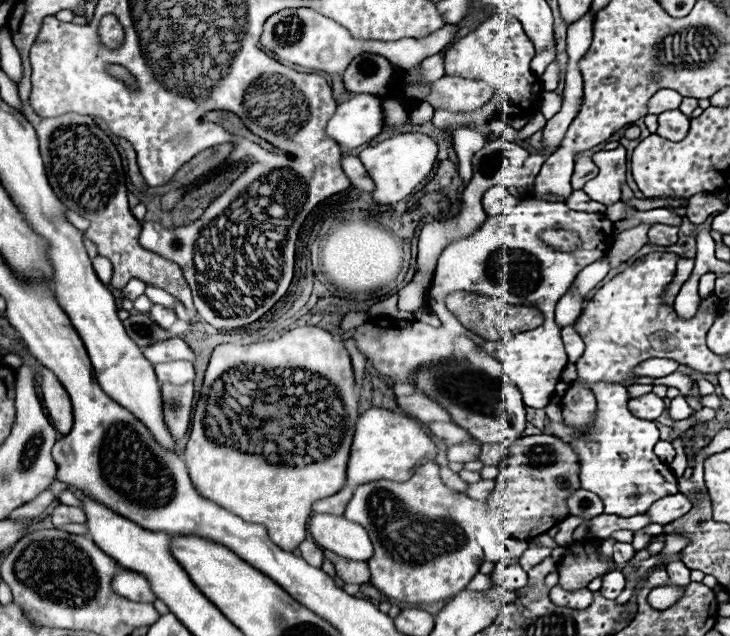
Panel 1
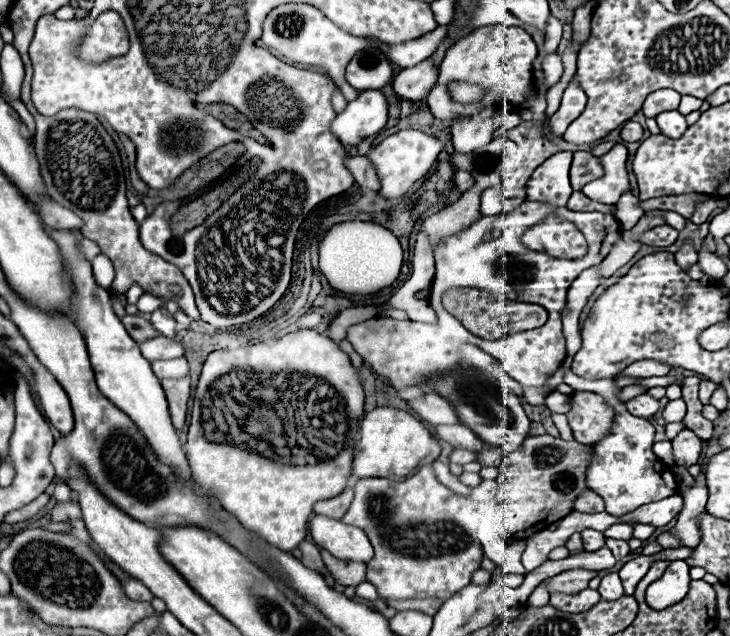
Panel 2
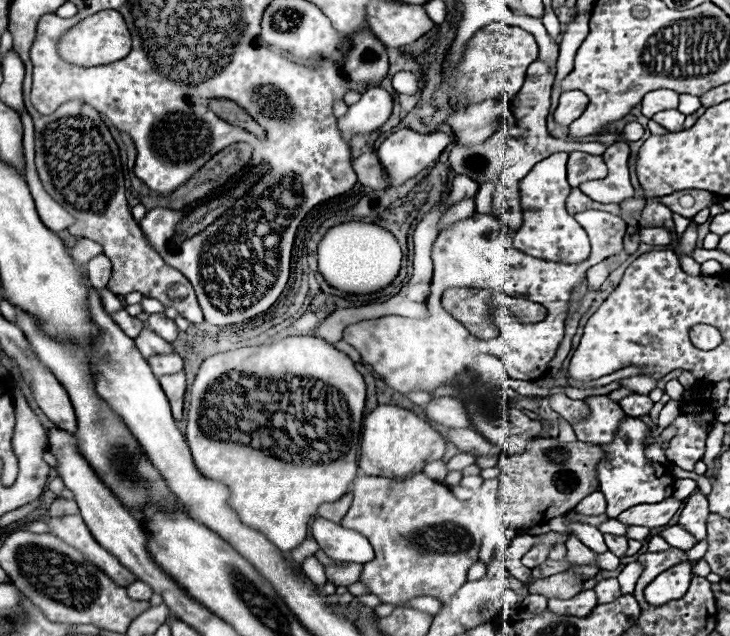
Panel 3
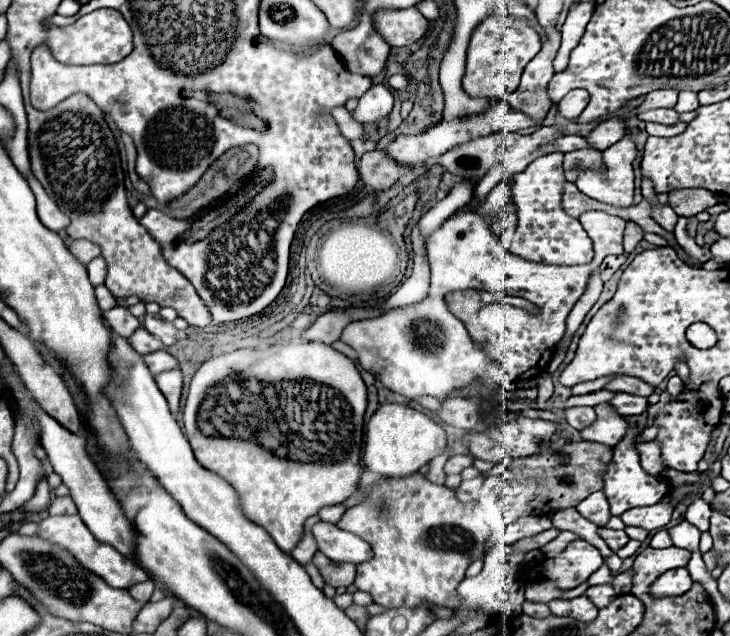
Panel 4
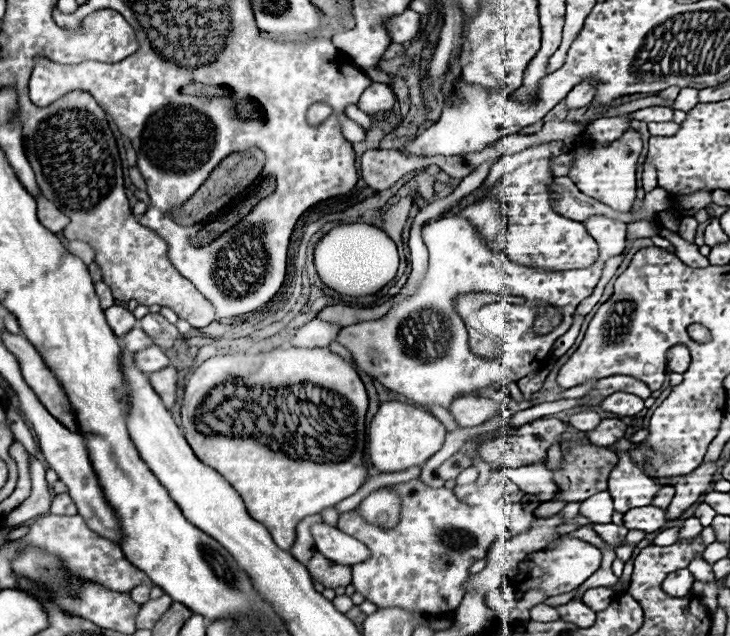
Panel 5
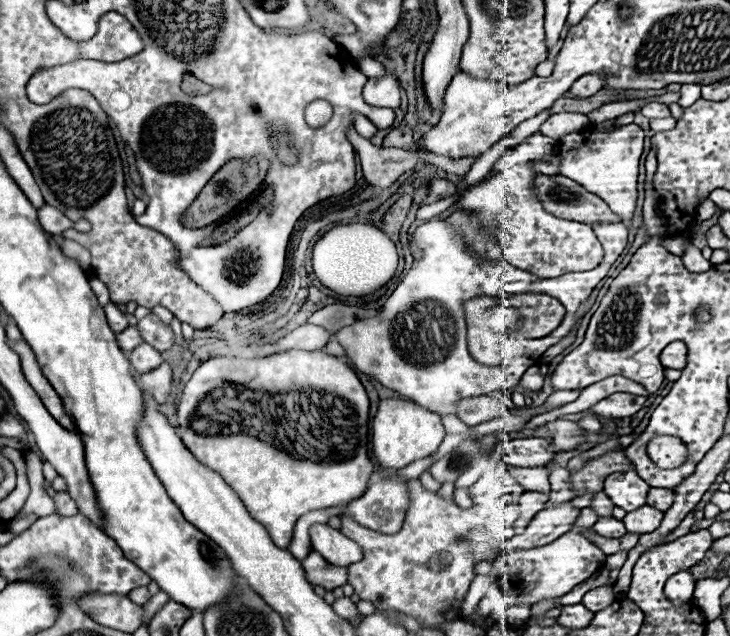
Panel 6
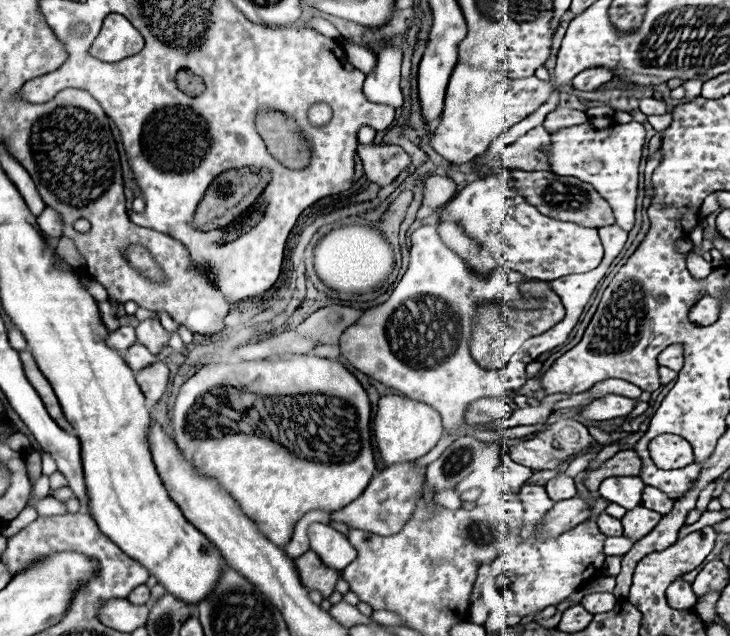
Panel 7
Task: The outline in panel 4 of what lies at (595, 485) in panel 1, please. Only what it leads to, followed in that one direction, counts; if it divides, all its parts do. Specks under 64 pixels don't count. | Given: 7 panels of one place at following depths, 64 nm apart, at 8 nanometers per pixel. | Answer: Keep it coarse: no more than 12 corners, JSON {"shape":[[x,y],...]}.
{"shape":[[638,426],[612,446],[604,474],[610,514],[658,504],[670,490],[634,448]]}

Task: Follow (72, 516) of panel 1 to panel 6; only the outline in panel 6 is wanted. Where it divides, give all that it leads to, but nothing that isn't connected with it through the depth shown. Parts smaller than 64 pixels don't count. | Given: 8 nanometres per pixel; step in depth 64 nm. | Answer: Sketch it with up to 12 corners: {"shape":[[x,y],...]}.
{"shape":[[56,492],[56,512],[62,516],[78,514],[68,492]]}

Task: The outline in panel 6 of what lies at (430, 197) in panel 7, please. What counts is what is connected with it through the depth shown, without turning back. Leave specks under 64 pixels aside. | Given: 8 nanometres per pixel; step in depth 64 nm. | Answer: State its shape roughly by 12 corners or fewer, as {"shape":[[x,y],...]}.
{"shape":[[434,178],[430,194],[446,198],[454,194],[456,186],[448,180]]}

